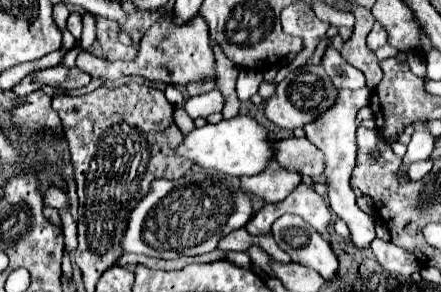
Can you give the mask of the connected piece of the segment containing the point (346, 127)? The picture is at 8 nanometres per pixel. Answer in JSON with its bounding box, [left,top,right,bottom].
[305,88,375,250]

